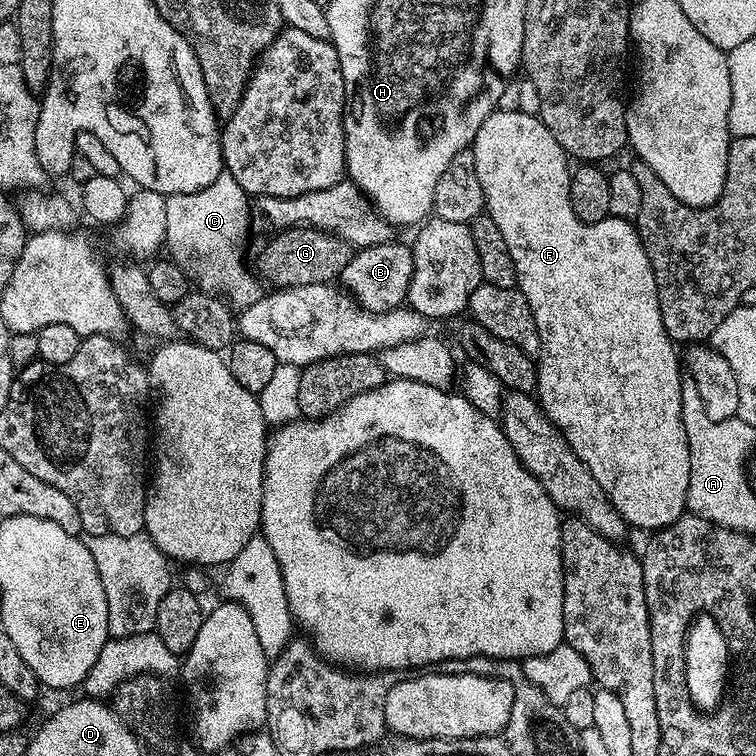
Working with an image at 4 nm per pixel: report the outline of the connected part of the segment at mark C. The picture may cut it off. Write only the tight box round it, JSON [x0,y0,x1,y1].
[164,170,262,310]

